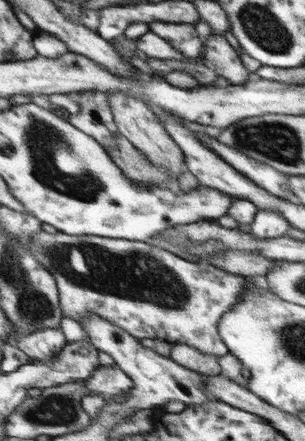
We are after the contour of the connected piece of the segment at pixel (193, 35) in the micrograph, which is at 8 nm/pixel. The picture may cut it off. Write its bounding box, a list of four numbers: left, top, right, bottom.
[150,21,204,59]

